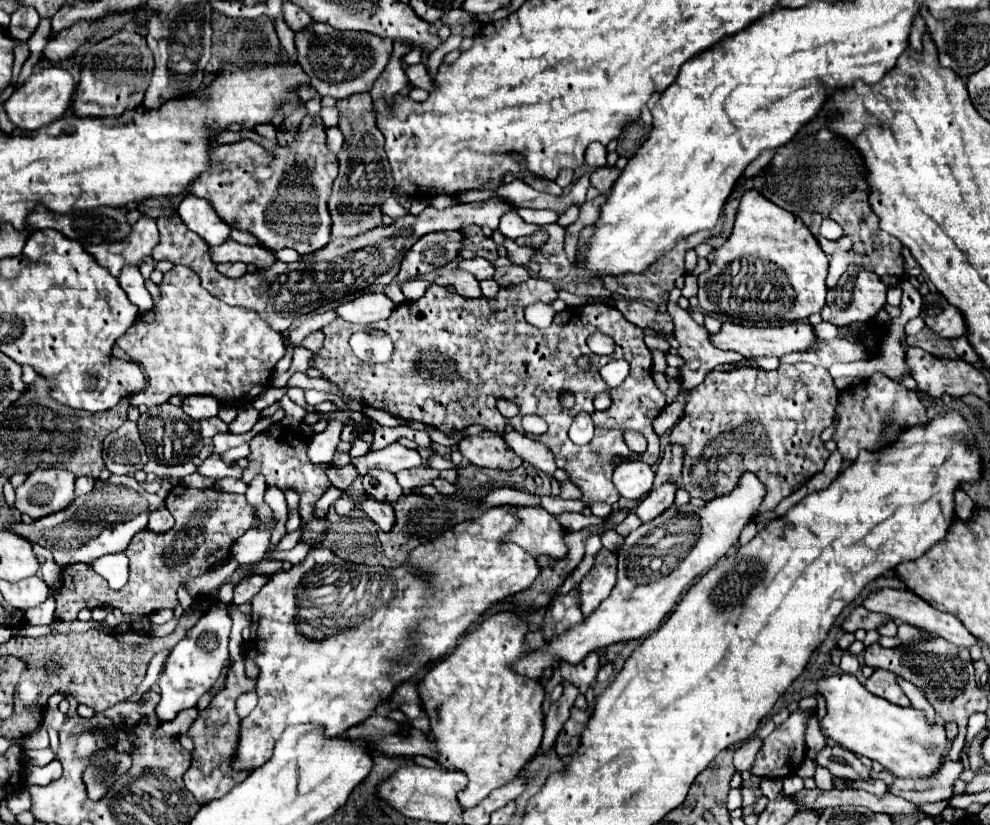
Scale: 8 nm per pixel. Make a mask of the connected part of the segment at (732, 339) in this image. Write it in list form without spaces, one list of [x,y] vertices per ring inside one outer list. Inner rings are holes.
[[[725,321],[721,325],[721,331],[715,333],[715,335],[709,335],[709,337],[711,337],[711,343],[717,349],[737,351],[745,359],[767,357],[767,355],[783,357],[785,353],[807,351],[815,343],[815,333],[813,333],[809,323],[789,323],[789,325],[783,325],[783,327],[745,327],[745,325],[737,325],[737,323]]]

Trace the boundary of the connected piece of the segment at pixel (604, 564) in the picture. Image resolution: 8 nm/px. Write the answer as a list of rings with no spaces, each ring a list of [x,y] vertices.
[[[601,549],[595,555],[591,571],[577,587],[581,613],[587,617],[595,609],[595,605],[609,597],[615,583],[617,583],[617,553]]]

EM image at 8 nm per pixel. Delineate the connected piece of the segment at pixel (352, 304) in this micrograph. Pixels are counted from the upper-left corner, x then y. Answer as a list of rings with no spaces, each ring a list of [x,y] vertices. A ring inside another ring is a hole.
[[[365,293],[337,307],[337,313],[349,323],[371,325],[375,321],[387,319],[397,307],[399,305],[393,303],[385,293]]]

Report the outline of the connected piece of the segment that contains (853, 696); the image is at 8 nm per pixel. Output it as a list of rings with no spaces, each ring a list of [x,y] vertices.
[[[847,673],[819,679],[815,693],[825,697],[825,705],[827,705],[827,713],[821,719],[821,733],[833,739],[837,745],[853,751],[855,755],[879,761],[895,777],[927,777],[927,775],[933,775],[943,763],[941,753],[947,745],[945,729],[941,725],[927,725],[923,711],[917,711],[913,707],[897,707],[881,697],[875,697],[857,681],[855,675],[847,675]]]

